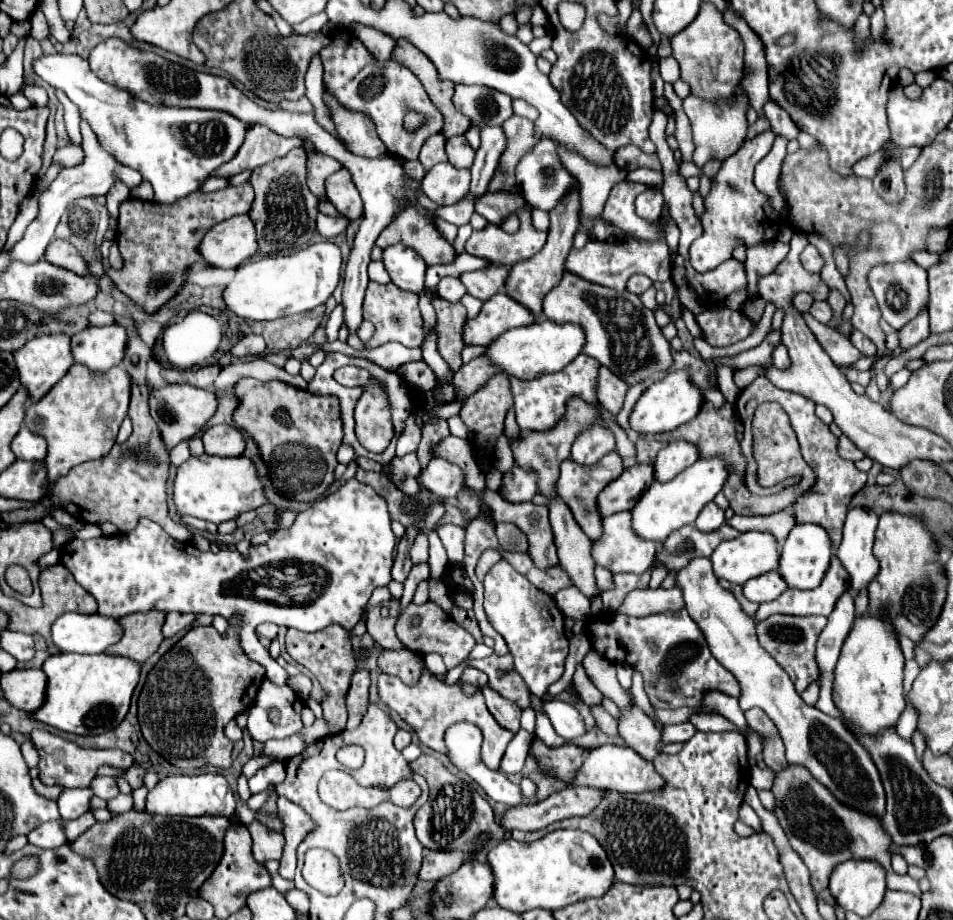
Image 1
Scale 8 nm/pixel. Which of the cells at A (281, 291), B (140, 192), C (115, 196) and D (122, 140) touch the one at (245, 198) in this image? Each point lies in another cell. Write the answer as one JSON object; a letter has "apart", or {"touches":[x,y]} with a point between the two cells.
{"A":"apart","B":{"touches":[140,199]},"C":{"touches":[119,207]},"D":{"touches":[174,201]}}

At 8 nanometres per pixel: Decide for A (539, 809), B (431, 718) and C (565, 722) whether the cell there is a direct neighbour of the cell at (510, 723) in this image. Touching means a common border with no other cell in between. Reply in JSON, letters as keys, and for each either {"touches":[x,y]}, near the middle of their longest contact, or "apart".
{"A":"apart","B":{"touches":[493,715]},"C":"apart"}

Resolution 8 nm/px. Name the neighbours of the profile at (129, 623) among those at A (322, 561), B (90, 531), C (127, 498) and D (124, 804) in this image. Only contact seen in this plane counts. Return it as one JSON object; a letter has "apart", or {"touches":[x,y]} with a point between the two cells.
{"A":{"touches":[141,611]},"B":"apart","C":"apart","D":"apart"}

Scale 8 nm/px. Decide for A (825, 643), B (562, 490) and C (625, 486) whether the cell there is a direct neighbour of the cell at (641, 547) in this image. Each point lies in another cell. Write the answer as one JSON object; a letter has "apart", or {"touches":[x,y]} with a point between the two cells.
{"A":"apart","B":{"touches":[601,531]},"C":{"touches":[616,513]}}

